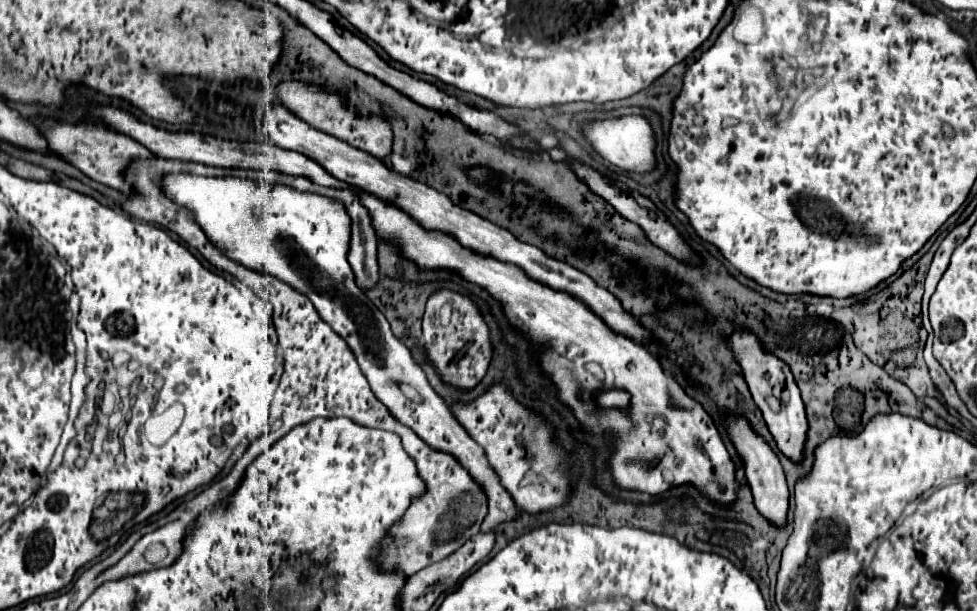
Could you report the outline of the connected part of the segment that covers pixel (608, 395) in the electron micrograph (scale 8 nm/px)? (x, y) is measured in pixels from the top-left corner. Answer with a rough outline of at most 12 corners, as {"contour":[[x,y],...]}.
{"contour":[[623,390],[597,394],[599,406],[627,406],[629,396]]}

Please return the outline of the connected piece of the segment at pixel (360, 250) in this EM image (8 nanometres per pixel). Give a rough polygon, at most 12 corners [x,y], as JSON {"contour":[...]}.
{"contour":[[353,228],[349,264],[365,290],[379,278],[377,234]]}

